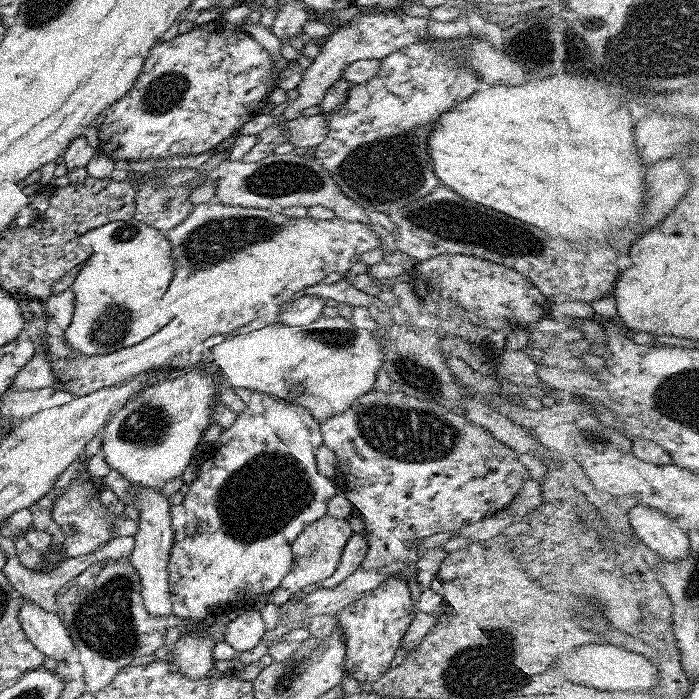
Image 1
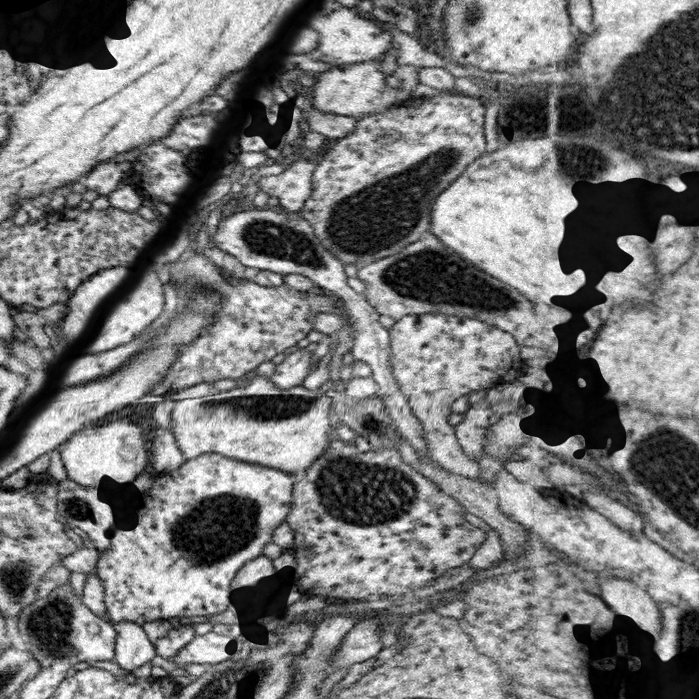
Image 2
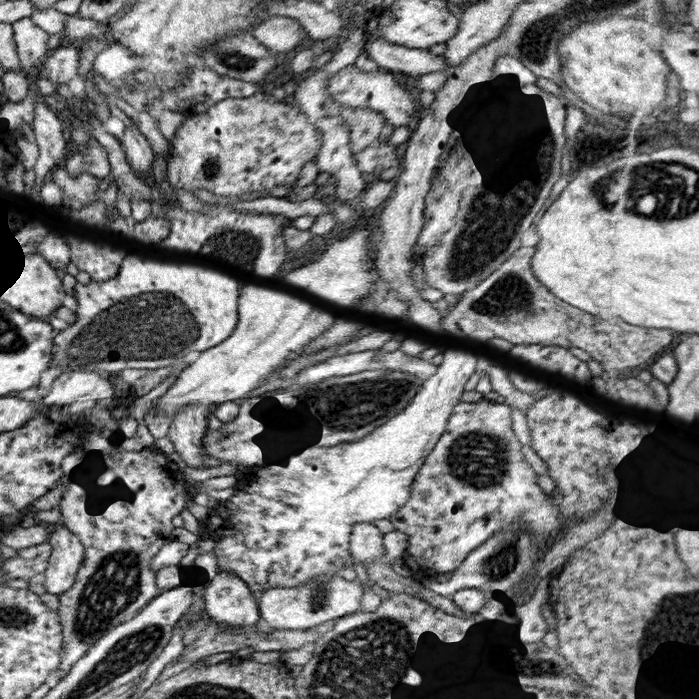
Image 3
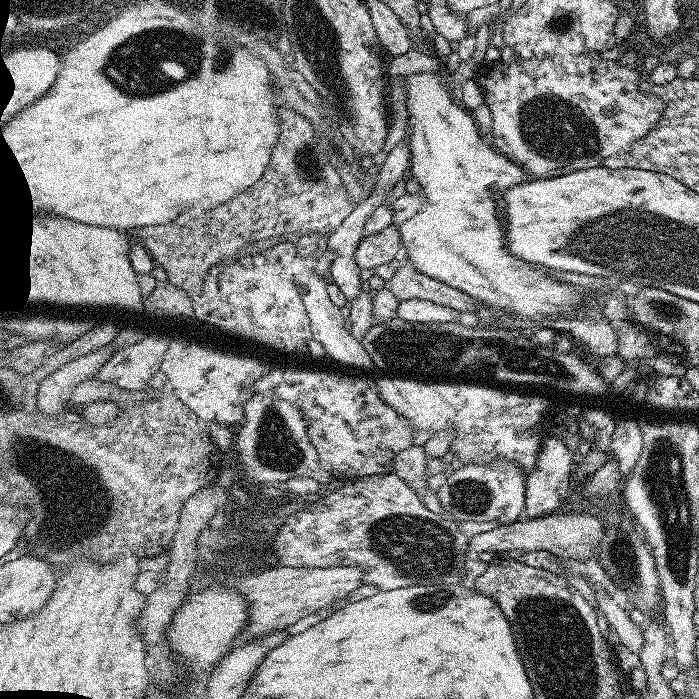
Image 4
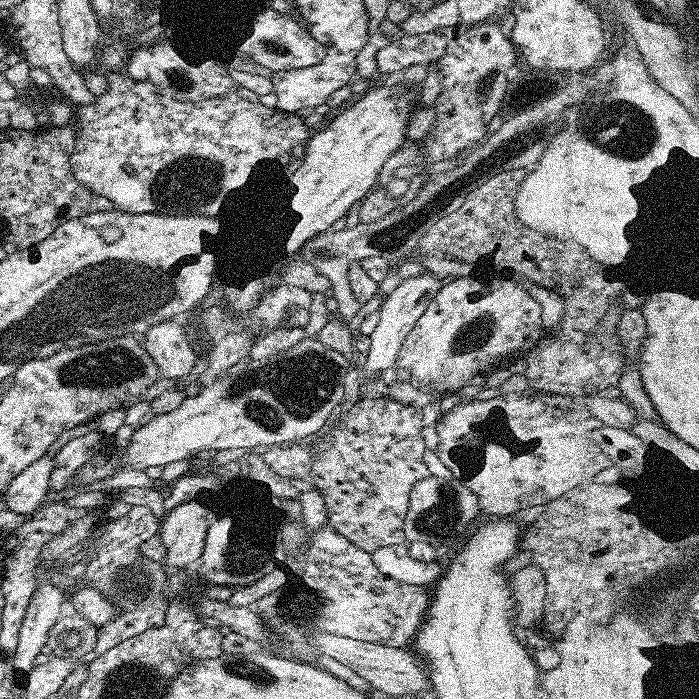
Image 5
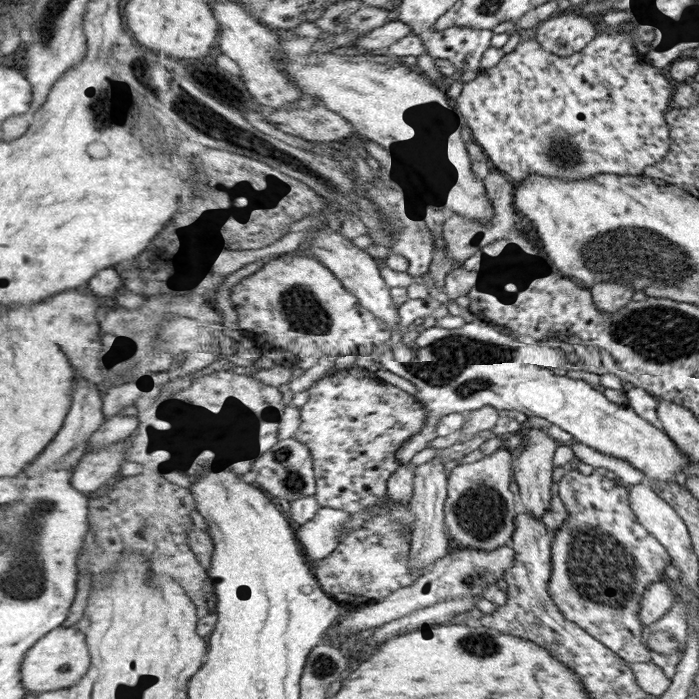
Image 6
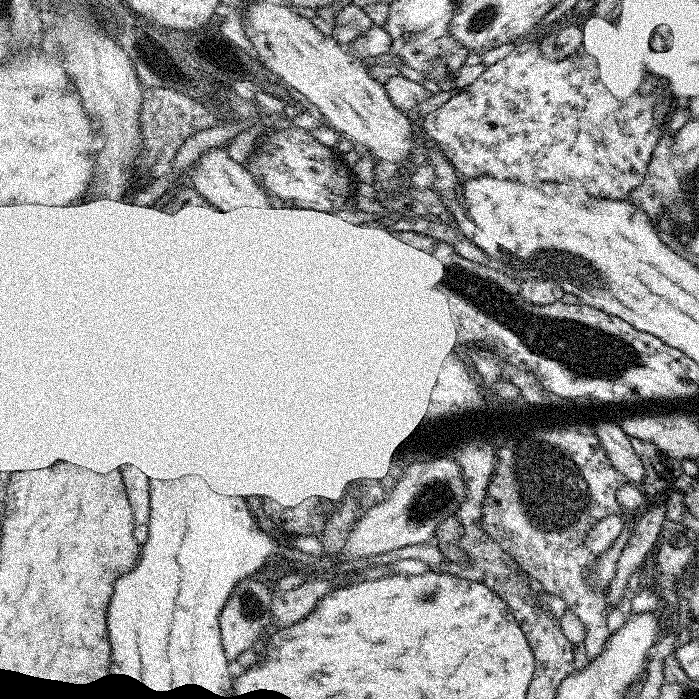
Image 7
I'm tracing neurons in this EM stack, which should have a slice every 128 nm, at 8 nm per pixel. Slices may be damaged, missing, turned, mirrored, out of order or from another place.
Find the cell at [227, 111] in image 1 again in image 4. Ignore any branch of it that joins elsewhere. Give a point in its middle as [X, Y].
[558, 19]

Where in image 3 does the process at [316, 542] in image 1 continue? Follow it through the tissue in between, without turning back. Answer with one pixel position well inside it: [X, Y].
[366, 544]

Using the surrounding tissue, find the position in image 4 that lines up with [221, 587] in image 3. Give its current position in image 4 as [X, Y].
[560, 486]

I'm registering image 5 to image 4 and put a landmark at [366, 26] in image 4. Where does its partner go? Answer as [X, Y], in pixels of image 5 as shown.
[428, 87]

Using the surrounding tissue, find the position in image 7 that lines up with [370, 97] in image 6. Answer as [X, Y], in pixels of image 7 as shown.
[341, 92]

